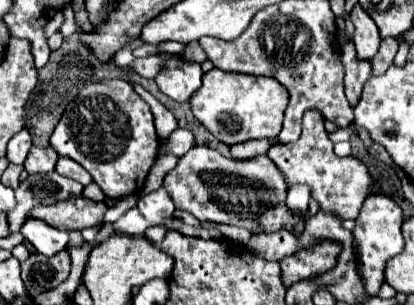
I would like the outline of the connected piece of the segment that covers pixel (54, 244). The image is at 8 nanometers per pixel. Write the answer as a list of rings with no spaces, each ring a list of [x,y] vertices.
[[[26,219],[22,225],[22,235],[38,249],[38,253],[54,255],[62,249],[66,249],[69,241],[69,232],[56,231],[56,227],[46,225],[40,219]]]

